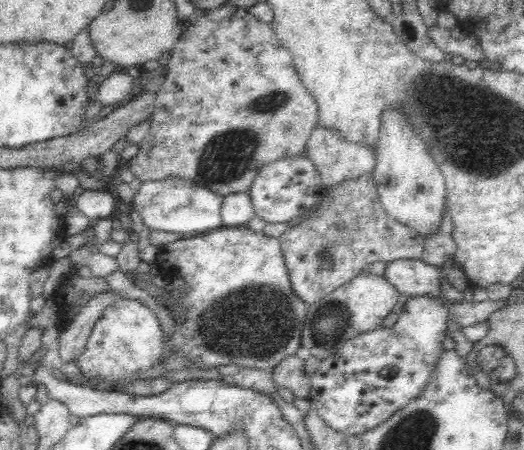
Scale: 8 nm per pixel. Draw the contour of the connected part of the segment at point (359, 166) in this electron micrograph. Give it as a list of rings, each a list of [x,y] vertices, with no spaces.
[[[321,125],[311,133],[305,155],[311,159],[315,170],[319,173],[326,189],[335,187],[338,183],[359,179],[363,175],[372,175],[376,167],[376,150],[369,146],[345,140],[335,129]]]

